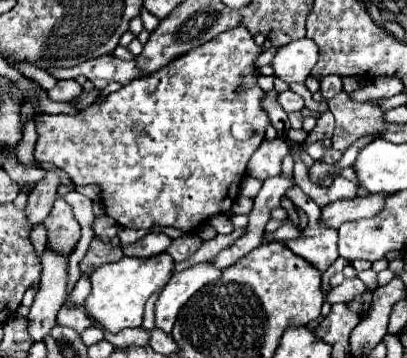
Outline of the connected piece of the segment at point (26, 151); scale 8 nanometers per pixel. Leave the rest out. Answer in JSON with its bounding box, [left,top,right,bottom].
[16,119,38,164]

